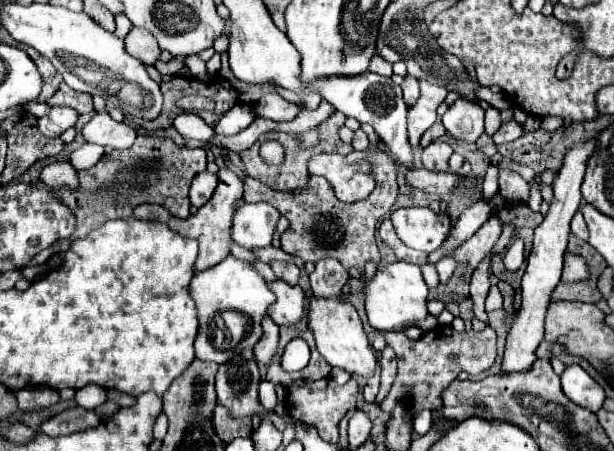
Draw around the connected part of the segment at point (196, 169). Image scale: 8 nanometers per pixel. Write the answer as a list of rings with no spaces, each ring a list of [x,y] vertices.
[[[139,134],[135,138],[135,144],[129,150],[113,150],[111,154],[101,156],[101,160],[89,168],[89,170],[79,170],[79,186],[69,188],[69,186],[55,186],[49,188],[49,192],[63,202],[65,206],[71,208],[75,214],[75,230],[69,238],[57,240],[53,246],[47,250],[39,252],[35,260],[29,262],[29,266],[37,266],[47,262],[49,256],[67,250],[69,242],[75,238],[83,238],[83,234],[91,232],[95,226],[111,220],[111,218],[129,218],[135,210],[135,206],[153,202],[169,210],[175,218],[187,220],[189,218],[189,186],[195,174],[203,172],[207,166],[207,154],[205,148],[187,148],[187,146],[177,146],[171,138],[159,138],[159,136],[147,136]]]

